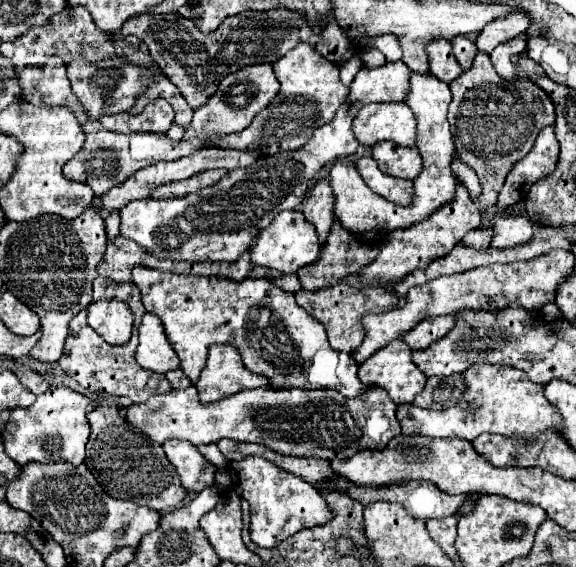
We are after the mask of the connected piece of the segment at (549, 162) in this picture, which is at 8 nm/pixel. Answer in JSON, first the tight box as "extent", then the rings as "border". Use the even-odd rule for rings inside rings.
{"extent":[496,126,558,212],"border":[[[548,126],[538,134],[532,150],[512,166],[510,174],[506,176],[504,188],[498,194],[496,208],[500,212],[508,212],[516,202],[520,202],[526,196],[522,194],[522,190],[528,190],[536,180],[554,172],[556,162],[558,140],[554,136],[554,128]]]}

